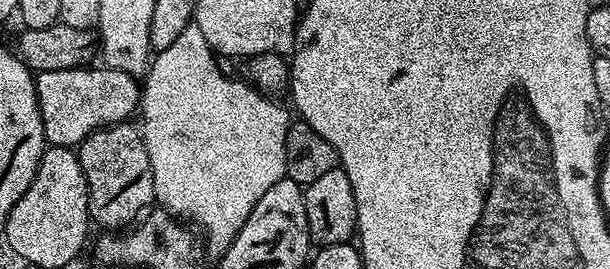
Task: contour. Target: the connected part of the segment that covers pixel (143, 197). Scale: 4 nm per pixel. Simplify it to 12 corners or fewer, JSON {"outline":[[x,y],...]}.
{"outline":[[98,128],[76,148],[89,219],[129,229],[156,200],[141,131]]}

